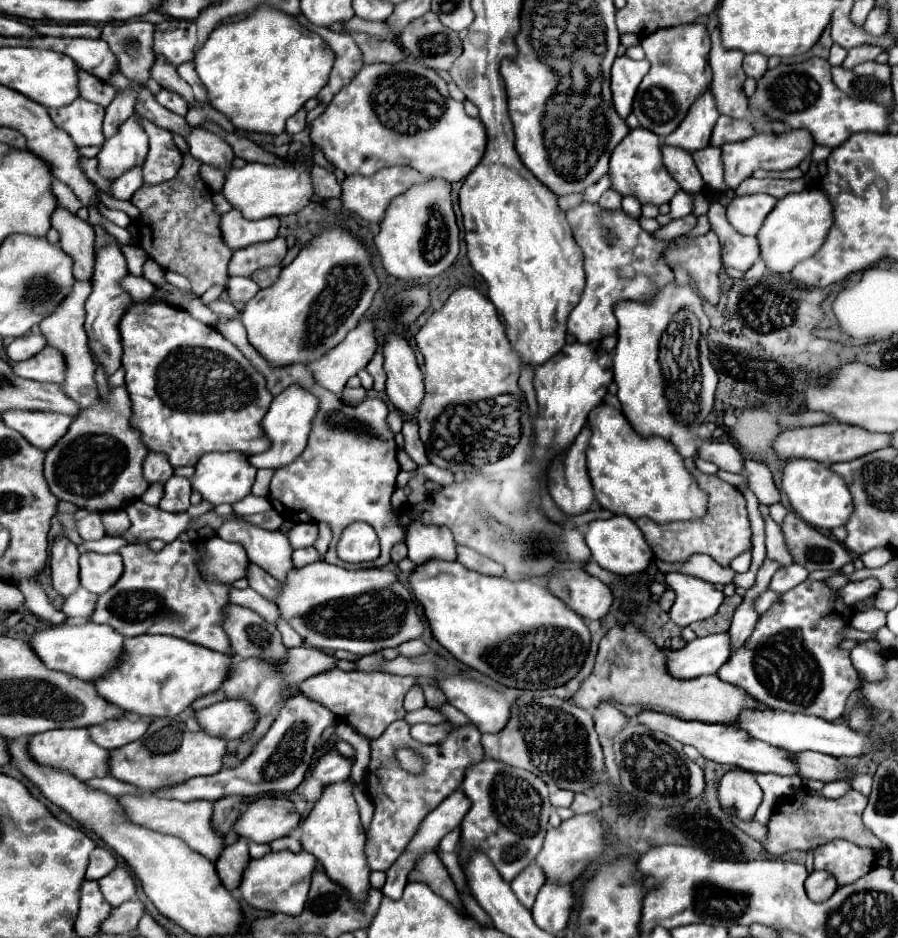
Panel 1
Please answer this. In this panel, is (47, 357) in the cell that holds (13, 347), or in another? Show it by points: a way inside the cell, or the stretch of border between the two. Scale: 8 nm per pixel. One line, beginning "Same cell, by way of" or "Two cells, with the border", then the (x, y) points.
Two cells, with the border (9, 361), (19, 362), (28, 360), (28, 358), (35, 356), (47, 345)

